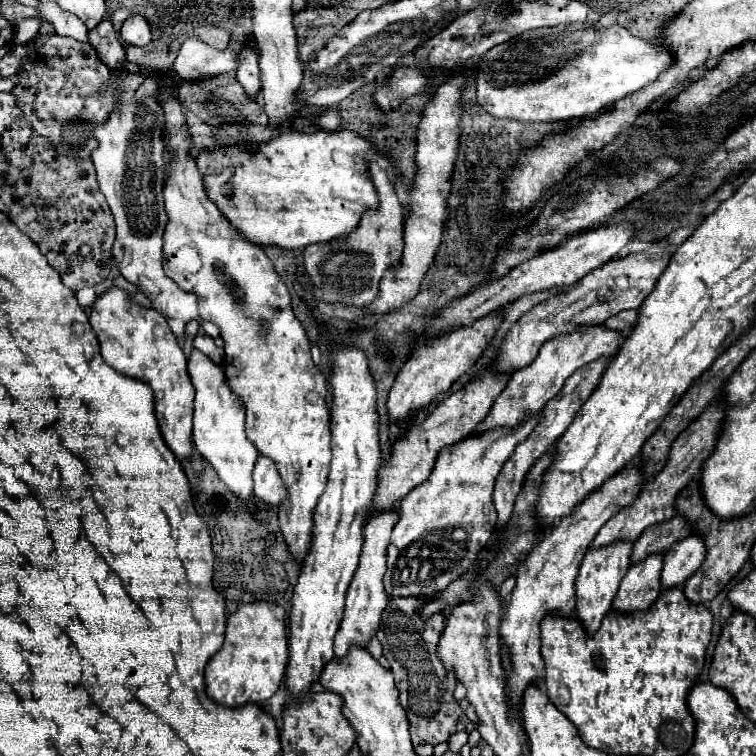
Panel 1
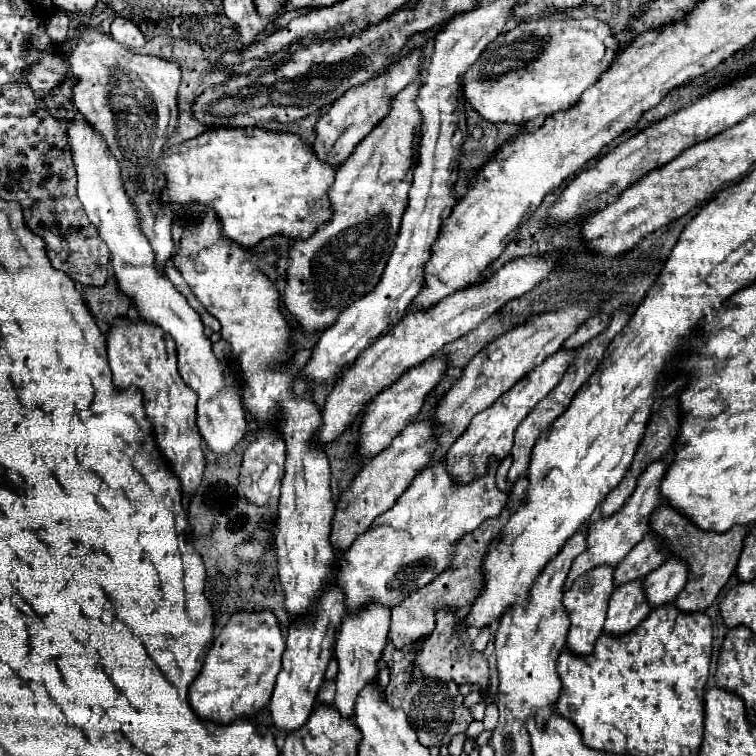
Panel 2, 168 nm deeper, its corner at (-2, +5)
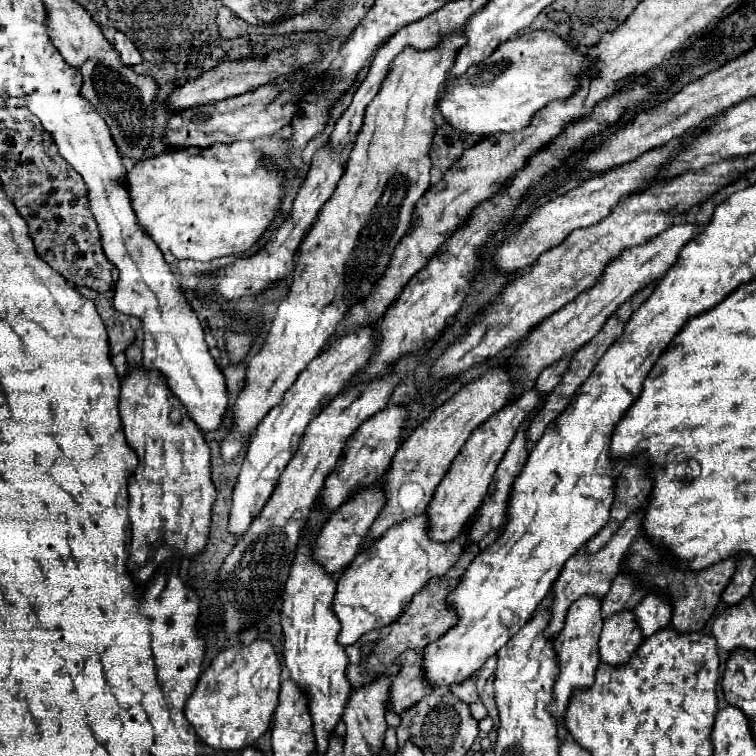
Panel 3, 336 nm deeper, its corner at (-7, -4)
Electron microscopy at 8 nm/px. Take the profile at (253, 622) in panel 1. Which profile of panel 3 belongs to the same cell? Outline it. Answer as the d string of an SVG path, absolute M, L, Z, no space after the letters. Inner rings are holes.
M258 639L248 647L224 649L200 675L194 693L186 701L184 715L196 729L198 737L212 749L240 751L252 747L270 727L278 703L280 673L282 665L268 641Z

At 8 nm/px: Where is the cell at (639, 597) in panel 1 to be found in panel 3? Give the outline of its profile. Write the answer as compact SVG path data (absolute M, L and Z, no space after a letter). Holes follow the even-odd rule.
M624 611L624 615L612 615L612 619L604 621L598 649L600 661L612 667L628 663L632 653L642 643L640 629L636 629L634 613Z

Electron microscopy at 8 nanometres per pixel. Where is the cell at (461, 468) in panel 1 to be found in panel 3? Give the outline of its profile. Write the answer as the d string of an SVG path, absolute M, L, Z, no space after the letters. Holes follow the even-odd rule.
M424 515L412 517L386 531L364 553L358 553L338 579L332 603L332 611L342 625L338 643L344 647L354 645L364 633L396 621L404 613L404 607L408 607L412 595L432 577L444 575L458 561L462 549L464 535L460 535L456 543L432 543L424 535Z

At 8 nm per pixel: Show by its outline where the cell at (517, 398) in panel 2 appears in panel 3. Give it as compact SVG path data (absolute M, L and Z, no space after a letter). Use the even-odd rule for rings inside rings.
M530 389L524 395L520 395L520 399L516 399L514 403L506 405L504 409L494 413L490 419L486 419L470 435L468 443L464 443L460 453L454 457L448 473L444 475L440 485L436 487L436 493L434 493L434 497L432 497L432 501L430 501L428 509L426 509L428 537L432 541L450 543L450 541L460 537L466 523L474 515L476 507L482 503L484 495L488 493L488 487L490 487L490 483L494 479L494 471L496 471L498 463L502 461L508 445L512 443L518 425L524 421L528 411L532 411L532 407L536 407L536 403L538 403L538 395L536 395L534 389Z

